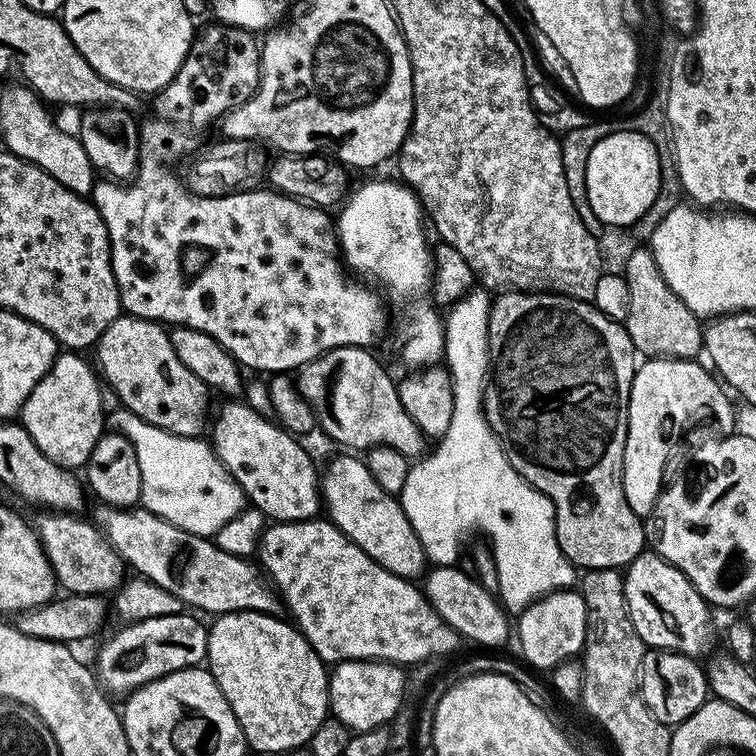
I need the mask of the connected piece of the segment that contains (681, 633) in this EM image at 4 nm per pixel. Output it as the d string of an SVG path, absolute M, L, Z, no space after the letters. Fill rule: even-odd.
M645 550L626 566L623 578L628 617L645 646L649 649L665 648L693 658L700 658L711 646L710 605L696 593L695 586L682 570L663 560L655 551Z

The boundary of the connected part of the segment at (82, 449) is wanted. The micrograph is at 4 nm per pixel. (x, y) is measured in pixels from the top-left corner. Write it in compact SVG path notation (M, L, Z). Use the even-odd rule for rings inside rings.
M72 350L61 351L38 386L34 386L22 409L24 429L38 450L42 450L50 462L69 470L80 470L87 465L94 446L106 428L104 404L100 401L101 381L93 365L88 365L80 356L83 355Z

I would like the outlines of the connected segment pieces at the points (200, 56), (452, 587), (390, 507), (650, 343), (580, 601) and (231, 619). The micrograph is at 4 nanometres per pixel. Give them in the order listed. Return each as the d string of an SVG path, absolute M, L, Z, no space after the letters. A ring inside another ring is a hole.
M213 23L211 25L212 28L208 28L204 33L197 35L195 39L193 39L192 45L190 46L190 50L188 51L188 57L182 62L182 66L178 70L178 74L174 74L174 78L167 84L165 88L160 89L159 92L155 93L151 97L152 100L152 112L156 116L152 116L149 118L145 124L141 123L139 125L138 131L140 133L140 158L139 158L139 167L136 169L136 175L132 177L131 180L127 182L100 182L104 184L97 183L95 187L93 187L90 193L90 199L93 204L96 205L98 211L100 211L100 217L104 220L104 225L106 226L106 230L108 231L108 244L112 248L112 273L114 274L114 278L116 279L116 285L118 286L118 290L120 291L120 306L121 309L129 316L137 316L138 318L142 318L143 320L154 320L159 322L164 326L179 326L182 328L193 328L194 330L198 330L199 332L205 332L206 334L210 334L210 338L214 338L217 342L222 345L225 350L232 353L233 356L236 357L237 361L241 365L247 366L249 364L250 367L253 368L253 373L256 374L264 374L260 372L268 372L267 374L288 374L293 370L299 370L304 367L305 364L310 363L311 360L317 360L323 352L328 352L331 348L367 348L369 350L375 349L375 344L379 342L380 339L384 336L384 331L389 331L390 328L390 312L388 316L388 312L384 309L384 304L386 305L386 300L383 295L379 291L373 290L371 287L365 286L363 283L357 282L355 279L347 280L344 277L344 272L346 273L345 265L342 263L341 257L338 255L338 241L336 238L336 233L334 231L334 220L333 217L329 215L327 211L323 208L317 208L310 204L305 204L302 200L296 200L293 196L284 196L281 192L274 192L271 190L263 190L264 192L260 192L261 190L249 190L247 192L231 192L229 196L195 196L190 189L188 189L187 184L184 183L183 179L179 175L176 176L171 172L170 169L167 168L166 165L171 162L171 160L180 160L183 161L185 157L189 154L195 153L198 148L198 143L196 144L196 135L199 134L203 128L208 128L217 123L223 117L224 113L232 111L233 108L236 107L237 104L244 103L245 100L248 99L249 96L255 93L256 89L260 87L260 50L261 45L258 43L257 37L253 35L253 33L246 32L242 28L229 28L227 24L217 24Z
M436 566L423 577L422 591L432 604L432 609L459 632L465 641L473 640L481 644L481 649L496 650L499 644L510 640L509 613L502 607L499 599L493 593L487 592L480 585L479 579L467 576L460 566Z
M344 455L348 456L336 456L329 462L319 481L327 519L386 570L405 578L419 577L425 571L424 547L418 534L414 534L399 499L375 481L359 455Z
M638 246L622 265L622 275L630 290L630 306L626 327L637 353L644 358L671 358L692 360L701 355L704 347L704 328L701 317L690 309L670 290L658 270L651 247Z
M576 590L552 592L541 600L535 600L528 608L519 613L514 624L514 636L520 639L520 652L524 655L523 663L533 669L551 670L562 662L579 657L584 650L586 638L586 602Z
M228 612L224 615L217 615L208 628L208 655L206 657L206 667L211 672L212 677L218 682L218 686L222 690L222 694L226 698L228 705L234 710L234 714L238 718L238 722L244 731L244 738L249 749L252 748L256 752L288 752L291 748L300 748L309 743L314 734L314 730L318 730L318 726L322 726L324 720L329 719L330 709L328 707L328 677L329 669L326 667L325 661L320 659L310 646L310 642L300 633L300 629L293 626L287 619L281 618L279 615L268 615L258 612Z

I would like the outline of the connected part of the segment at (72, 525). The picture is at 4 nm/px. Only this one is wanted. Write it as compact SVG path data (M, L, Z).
M44 510L39 513L40 517L34 520L36 536L40 539L42 550L46 554L46 558L52 567L52 573L56 576L57 585L65 593L79 593L82 586L80 584L89 584L87 586L93 593L96 594L112 594L116 589L124 583L126 579L126 563L123 557L120 556L118 550L108 541L103 531L91 519L80 514L71 512L54 512Z

